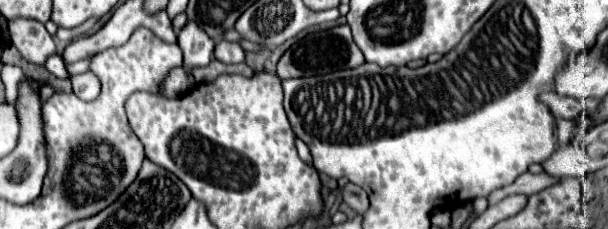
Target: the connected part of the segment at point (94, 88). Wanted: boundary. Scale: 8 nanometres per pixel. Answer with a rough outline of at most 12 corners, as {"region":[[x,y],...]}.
{"region":[[92,72],[72,76],[80,100],[96,100],[100,82]]}

